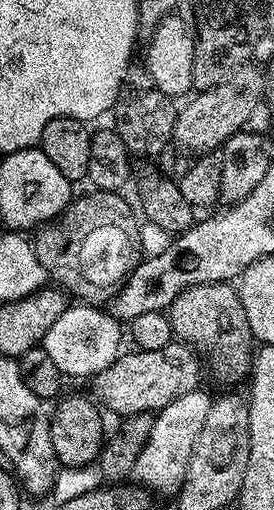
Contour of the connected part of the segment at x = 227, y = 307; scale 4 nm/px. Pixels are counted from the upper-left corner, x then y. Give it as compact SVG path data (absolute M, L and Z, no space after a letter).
M230 282L197 284L183 289L171 303L169 318L172 332L195 348L205 360L209 375L217 382L239 383L250 376L253 370L251 330L239 292Z

